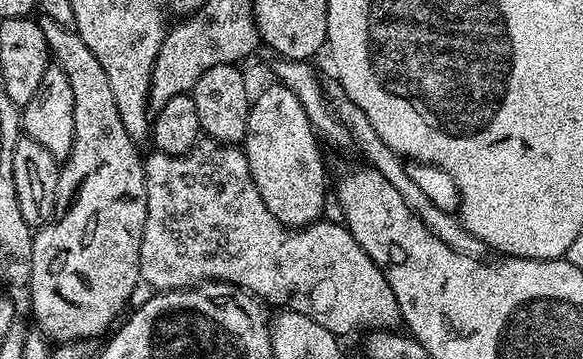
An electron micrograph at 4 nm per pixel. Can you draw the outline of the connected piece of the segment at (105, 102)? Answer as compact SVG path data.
M39 16L37 23L40 31L44 31L44 39L50 48L53 64L59 65L64 71L64 75L68 75L68 84L72 87L74 142L72 143L72 151L68 154L66 160L61 162L58 171L54 214L50 216L50 220L45 225L34 233L32 275L28 286L30 309L34 312L35 323L38 324L35 325L37 332L45 333L51 342L90 341L95 339L94 337L100 336L102 332L105 334L119 320L118 312L125 307L126 300L134 293L134 288L140 285L140 239L144 235L144 219L146 218L146 166L143 154L138 154L139 146L128 135L128 131L124 131L124 122L120 119L120 111L116 111L116 98L112 95L112 86L108 83L108 74L105 73L104 67L100 67L96 55L92 55L92 51L88 51L88 43L84 43L84 39L80 39L80 35L74 29L60 27L60 23L52 23L52 19L47 17Z

